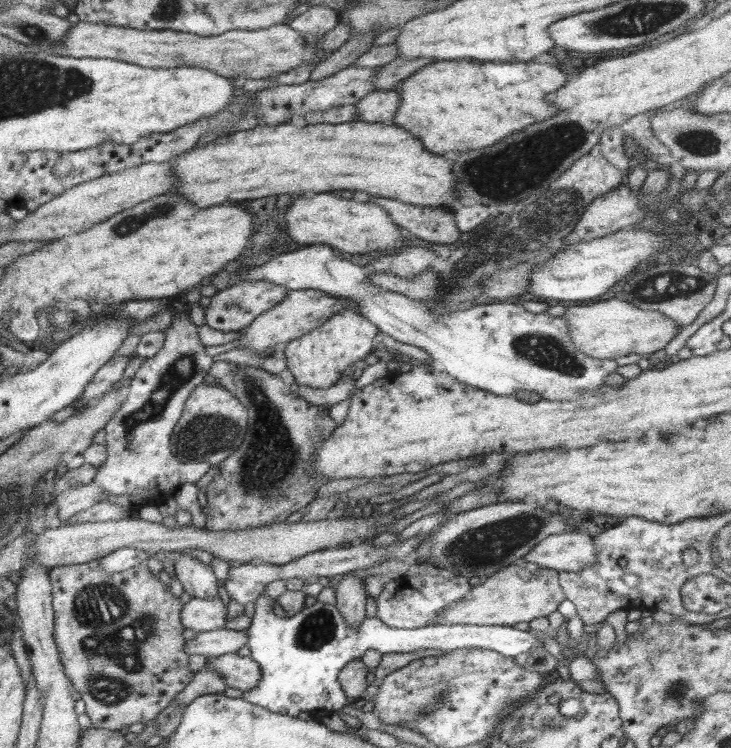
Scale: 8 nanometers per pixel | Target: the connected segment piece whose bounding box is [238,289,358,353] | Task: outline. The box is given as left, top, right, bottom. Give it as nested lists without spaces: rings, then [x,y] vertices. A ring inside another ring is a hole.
[[[289,291],[286,296],[274,307],[258,315],[246,328],[238,335],[238,344],[243,342],[240,348],[252,350],[256,353],[272,348],[278,343],[289,343],[297,340],[303,335],[313,332],[323,324],[334,313],[340,312],[343,308],[358,311],[357,306],[348,299],[337,299],[322,291]]]

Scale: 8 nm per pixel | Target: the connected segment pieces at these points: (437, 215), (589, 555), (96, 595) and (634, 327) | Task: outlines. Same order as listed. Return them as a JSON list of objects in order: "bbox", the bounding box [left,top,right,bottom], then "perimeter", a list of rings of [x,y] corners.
[{"bbox":[370,196,460,244],"perimeter":[[[370,196],[372,204],[380,204],[390,215],[392,222],[411,232],[411,240],[421,238],[436,244],[454,244],[460,238],[455,215],[445,208],[412,206],[406,202]]]},{"bbox":[523,527,596,572],"perimeter":[[[585,527],[578,532],[548,536],[524,555],[523,560],[558,572],[578,572],[596,561],[592,530]]]},{"bbox":[49,562,194,731],"perimeter":[[[88,562],[86,564],[71,564],[62,568],[53,568],[49,571],[51,583],[52,607],[54,610],[55,629],[53,632],[55,643],[57,644],[59,655],[64,665],[66,677],[72,681],[74,691],[80,694],[84,700],[85,713],[90,717],[94,727],[113,731],[120,731],[124,726],[129,727],[136,722],[147,723],[152,721],[166,708],[172,699],[192,681],[194,673],[188,668],[189,654],[184,650],[185,640],[182,632],[185,626],[181,624],[181,611],[183,604],[179,598],[173,596],[168,587],[164,586],[148,569],[146,564],[130,568],[125,572],[106,573],[102,572],[100,564]]]},{"bbox":[563,300,679,359],"perimeter":[[[606,300],[566,309],[563,319],[568,323],[566,332],[574,346],[597,359],[615,359],[627,354],[652,354],[661,351],[679,334],[679,326],[656,311],[642,310],[625,300]]]}]

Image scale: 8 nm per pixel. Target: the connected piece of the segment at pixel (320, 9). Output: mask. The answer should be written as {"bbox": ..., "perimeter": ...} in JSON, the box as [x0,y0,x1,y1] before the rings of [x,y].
{"bbox":[289,5,339,41],"perimeter":[[[312,5],[303,14],[289,21],[307,41],[318,40],[339,22],[337,11],[324,5]]]}

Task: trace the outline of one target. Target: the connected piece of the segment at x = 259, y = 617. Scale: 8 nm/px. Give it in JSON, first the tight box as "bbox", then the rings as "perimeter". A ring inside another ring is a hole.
{"bbox":[242,594,541,717],"perimeter":[[[260,594],[254,604],[254,617],[247,628],[247,647],[251,650],[250,656],[257,662],[260,668],[260,681],[258,686],[244,693],[242,698],[250,701],[256,706],[266,708],[270,712],[286,716],[296,717],[300,712],[312,712],[312,710],[328,710],[328,712],[338,711],[350,704],[352,699],[342,691],[342,685],[338,683],[338,674],[342,668],[346,667],[350,661],[360,660],[366,650],[378,650],[382,654],[387,652],[416,652],[416,650],[426,650],[426,648],[438,648],[448,652],[457,648],[485,648],[495,650],[504,656],[515,657],[530,650],[530,648],[541,647],[540,641],[524,630],[519,630],[511,626],[478,626],[478,625],[430,625],[422,628],[403,629],[390,628],[383,624],[377,617],[366,618],[359,627],[351,629],[332,604],[324,604],[317,600],[310,601],[295,616],[289,619],[280,618],[272,612],[272,598],[266,594]]]}

